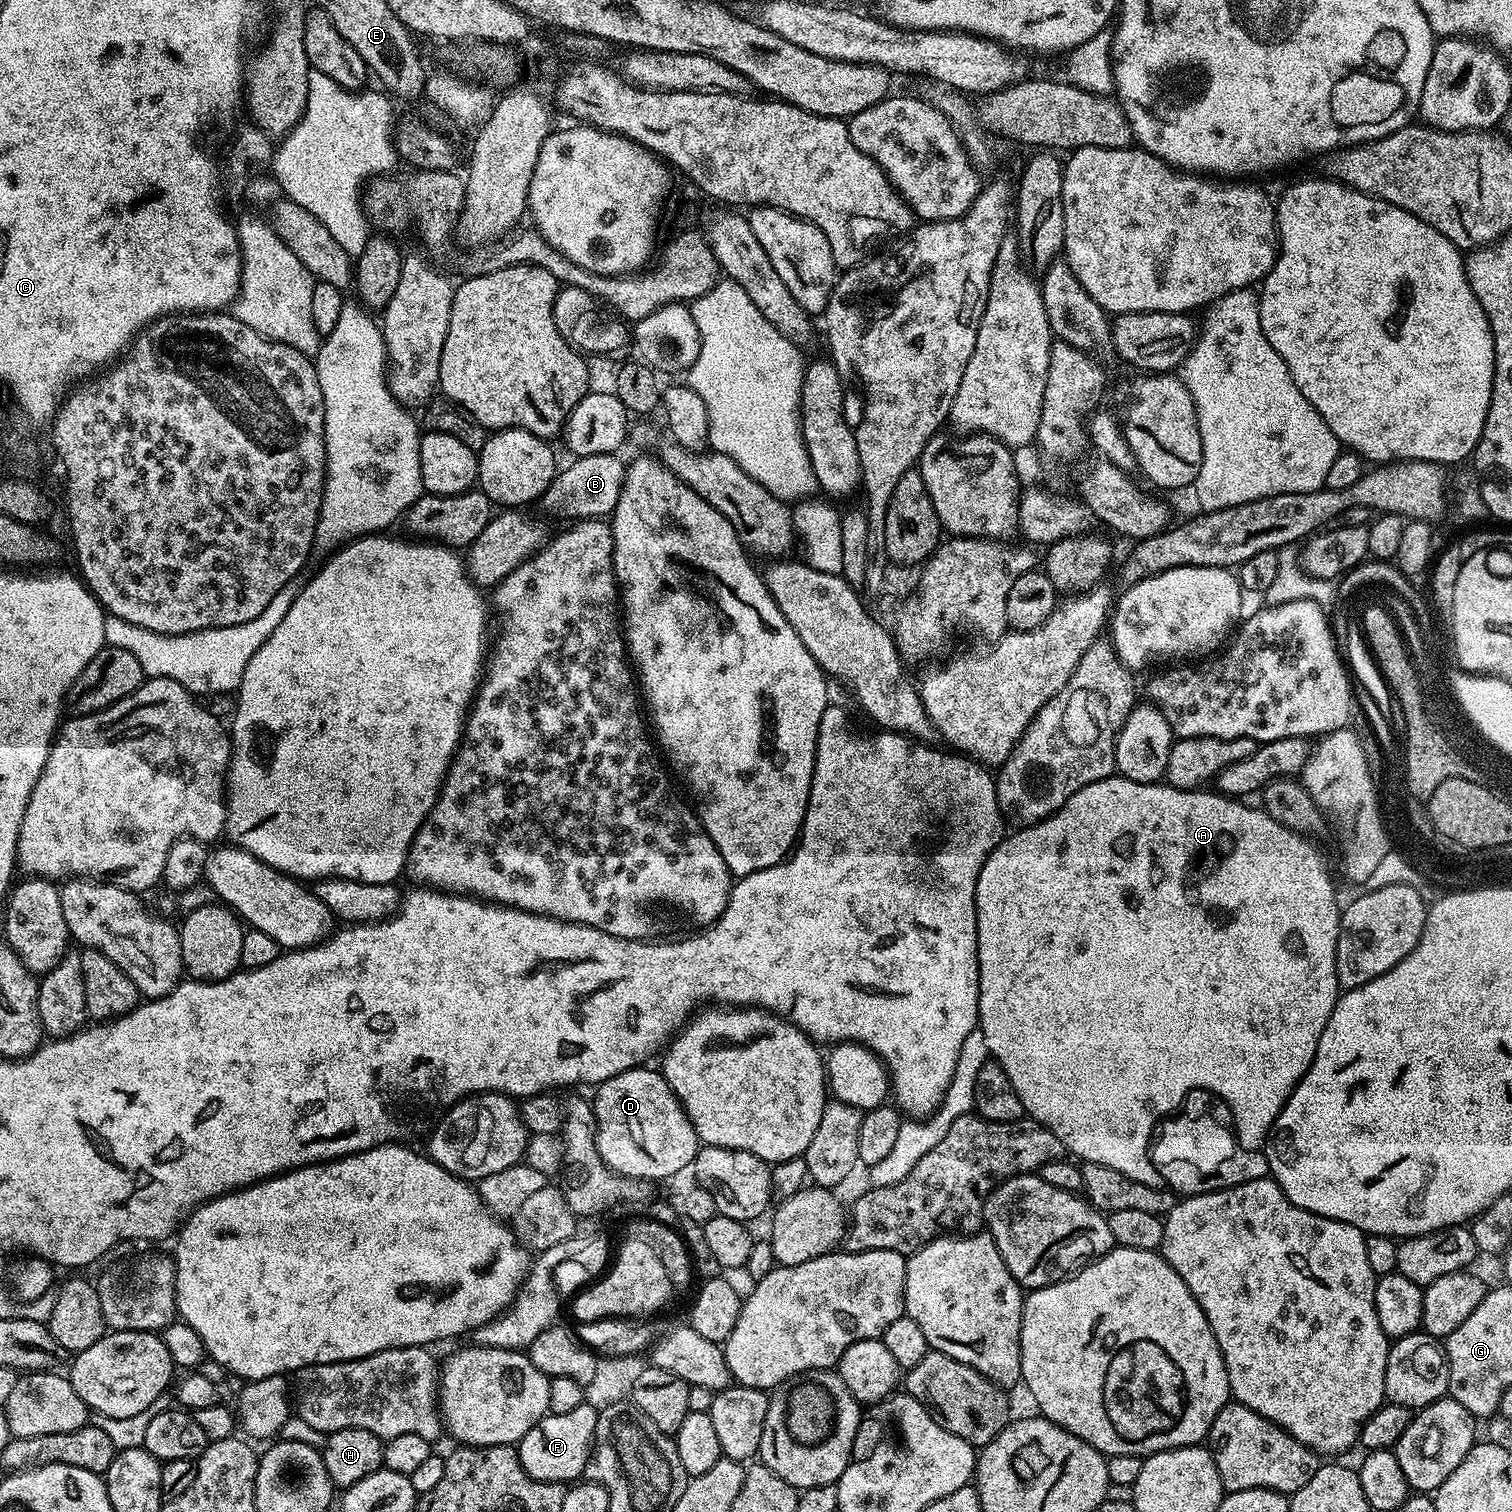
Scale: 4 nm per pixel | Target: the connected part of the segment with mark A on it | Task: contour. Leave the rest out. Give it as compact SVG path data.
M1113 774L1113 775L1111 775L1111 776L1108 776L1108 777L1106 777L1106 779L1104 779L1104 780L1099 780L1099 781L1098 781L1098 782L1090 782L1090 786L1082 786L1082 790L1078 790L1078 791L1077 791L1077 792L1075 792L1075 793L1074 793L1074 794L1070 794L1070 798L1066 798L1066 802L1065 802L1065 803L1064 803L1064 804L1063 804L1063 805L1062 805L1062 807L1061 807L1061 808L1059 808L1059 810L1058 810L1058 811L1056 811L1056 812L1055 812L1055 813L1054 813L1054 814L1053 814L1053 815L1052 815L1052 816L1047 816L1047 817L1046 817L1046 819L1045 819L1045 820L1039 820L1039 822L1037 822L1037 824L1030 824L1030 825L1027 825L1027 826L1024 826L1024 827L1021 827L1021 828L1020 828L1020 829L1019 829L1019 830L1016 830L1016 831L1020 831L1020 832L1016 832L1016 833L1014 833L1014 834L1013 834L1013 836L1012 836L1012 833L1011 833L1011 834L1008 834L1008 835L1005 835L1005 837L1004 837L1004 839L1003 839L1003 840L1001 840L1001 842L1000 842L1000 845L999 845L999 846L998 846L998 847L997 847L997 848L996 848L996 849L995 849L995 850L994 850L994 851L992 851L992 853L991 853L991 854L990 854L990 855L989 855L989 856L988 856L988 857L987 857L987 858L986 858L986 862L985 862L985 863L984 863L984 865L983 865L983 866L982 866L982 870L981 870L981 871L980 871L980 873L979 873L979 874L978 874L978 886L977 886L977 887L976 887L976 921L977 921L977 922L978 922L978 966L979 966L979 967L980 967L980 1023L979 1023L979 1025L978 1025L978 1030L979 1030L979 1032L981 1032L981 1034L983 1034L983 1035L984 1035L984 1037L985 1037L985 1038L986 1038L986 1046L987 1046L987 1047L988 1047L988 1051L989 1051L989 1053L990 1053L990 1056L991 1056L991 1059L993 1059L993 1060L995 1060L995 1061L996 1061L996 1063L998 1063L998 1064L1000 1064L1000 1065L1001 1065L1001 1066L1002 1066L1002 1070L1006 1070L1006 1078L1010 1078L1010 1086L1014 1086L1014 1094L1018 1094L1018 1102L1022 1102L1022 1106L1023 1106L1023 1107L1024 1107L1024 1111L1025 1111L1025 1113L1027 1113L1027 1115L1028 1115L1028 1116L1029 1116L1029 1117L1031 1117L1031 1119L1033 1119L1033 1120L1035 1120L1035 1121L1036 1121L1036 1123L1038 1123L1038 1124L1043 1124L1043 1125L1044 1125L1044 1128L1045 1128L1045 1129L1046 1129L1046 1130L1050 1130L1050 1131L1051 1131L1051 1132L1052 1132L1052 1133L1053 1133L1053 1134L1054 1134L1054 1138L1058 1138L1058 1142L1062 1142L1062 1143L1063 1143L1063 1144L1064 1144L1064 1146L1065 1146L1065 1149L1067 1149L1067 1151L1068 1151L1068 1152L1069 1152L1069 1153L1071 1153L1071 1152L1073 1152L1073 1154L1072 1154L1072 1153L1071 1153L1071 1155L1072 1155L1072 1156L1073 1156L1073 1157L1075 1157L1075 1159L1076 1159L1076 1160L1077 1160L1077 1161L1080 1161L1080 1162L1087 1162L1087 1163L1090 1163L1090 1164L1101 1164L1101 1165L1102 1165L1102 1166L1110 1166L1110 1170L1118 1170L1118 1174L1126 1174L1126 1178L1134 1178L1134 1182L1142 1182L1142 1186L1154 1186L1154 1187L1155 1187L1155 1188L1162 1188L1162 1187L1165 1187L1165 1183L1164 1183L1164 1179L1163 1179L1163 1178L1162 1178L1162 1174L1158 1174L1158 1170L1157 1170L1157 1169L1156 1169L1156 1167L1155 1167L1155 1166L1154 1166L1154 1162L1153 1162L1153 1161L1152 1161L1152 1154L1151 1154L1151 1151L1150 1151L1150 1145L1151 1145L1151 1143L1152 1143L1152 1141L1153 1141L1153 1139L1154 1139L1154 1133L1155 1133L1155 1132L1156 1132L1156 1131L1157 1131L1157 1128L1158 1128L1158 1125L1159 1125L1159 1124L1160 1124L1160 1123L1161 1123L1161 1121L1163 1121L1163 1120L1164 1120L1164 1119L1165 1119L1165 1118L1167 1118L1167 1117L1169 1117L1169 1116L1171 1116L1171 1115L1172 1115L1172 1113L1173 1113L1173 1112L1175 1112L1175 1111L1176 1111L1176 1109L1177 1109L1177 1108L1179 1108L1179 1107L1180 1107L1180 1104L1181 1104L1181 1103L1182 1103L1182 1102L1183 1102L1183 1100L1184 1100L1184 1099L1185 1099L1185 1098L1186 1098L1186 1094L1190 1094L1190 1093L1191 1093L1191 1092L1193 1092L1193 1091L1194 1091L1194 1089L1195 1089L1195 1088L1204 1088L1204 1089L1205 1089L1205 1090L1207 1090L1207 1091L1208 1091L1208 1092L1212 1092L1212 1093L1214 1093L1214 1095L1216 1095L1216 1096L1217 1096L1217 1097L1218 1097L1218 1098L1222 1098L1222 1099L1223 1099L1223 1100L1224 1100L1224 1101L1225 1101L1225 1102L1226 1102L1226 1106L1227 1106L1227 1107L1228 1107L1228 1109L1229 1109L1229 1110L1230 1110L1230 1114L1231 1114L1231 1115L1232 1115L1232 1126L1233 1126L1233 1129L1234 1129L1234 1131L1235 1131L1235 1134L1236 1134L1236 1140L1237 1140L1237 1142L1238 1142L1238 1143L1239 1143L1239 1144L1240 1144L1240 1145L1241 1145L1241 1146L1242 1146L1242 1147L1244 1147L1244 1148L1245 1148L1245 1149L1246 1149L1246 1150L1254 1150L1254 1151L1255 1151L1255 1152L1258 1152L1258 1151L1261 1151L1261 1149L1263 1149L1263 1148L1264 1148L1264 1147L1265 1147L1265 1145L1267 1145L1267 1142L1268 1142L1268 1136L1269 1136L1269 1134L1271 1134L1271 1133L1272 1133L1272 1127L1273 1127L1273 1126L1274 1126L1274 1122L1275 1122L1275 1121L1276 1121L1276 1119L1277 1119L1277 1118L1278 1118L1278 1114L1279 1114L1279 1113L1280 1113L1280 1111L1281 1111L1281 1110L1282 1110L1282 1109L1283 1109L1283 1108L1284 1108L1284 1107L1285 1107L1285 1106L1286 1106L1286 1102L1287 1102L1287 1101L1288 1101L1288 1099L1289 1099L1289 1098L1290 1098L1290 1094L1291 1094L1291 1093L1292 1093L1292 1092L1293 1092L1293 1091L1294 1091L1294 1089L1296 1089L1296 1087L1297 1087L1297 1086L1298 1086L1298 1082L1299 1082L1299 1081L1300 1081L1300 1079L1301 1079L1301 1078L1303 1078L1303 1077L1304 1077L1304 1075L1305 1075L1305 1074L1306 1074L1306 1073L1308 1073L1308 1071L1309 1071L1309 1070L1310 1070L1310 1062L1314 1062L1314 1054L1315 1054L1315 1053L1316 1053L1316 1049L1317 1049L1317 1048L1318 1048L1318 1038L1319 1038L1319 1037L1320 1037L1320 1035L1321 1035L1321 1034L1322 1034L1322 1030L1326 1030L1326 1022L1330 1022L1330 1014L1331 1014L1331 1013L1332 1013L1332 1011L1333 1011L1333 1010L1334 1010L1334 1006L1335 1006L1335 1005L1336 1005L1336 1002L1337 1002L1337 1000L1339 1000L1339 999L1340 999L1340 997L1341 997L1341 995L1342 995L1342 989L1341 989L1341 987L1340 987L1340 983L1339 983L1339 982L1338 982L1338 974L1337 974L1337 973L1336 973L1336 947L1337 947L1337 946L1338 946L1338 934L1339 934L1339 933L1340 933L1340 913L1341 913L1341 911L1342 911L1342 908L1341 908L1341 905L1340 905L1340 904L1339 904L1339 903L1338 903L1338 904L1337 904L1337 905L1336 905L1336 888L1335 888L1335 886L1334 886L1334 885L1332 885L1332 882L1331 882L1331 880L1330 880L1330 879L1329 879L1329 878L1328 878L1328 874L1327 874L1327 872L1326 872L1326 871L1325 871L1325 870L1324 870L1324 862L1323 862L1323 860L1322 860L1322 859L1321 859L1321 858L1320 858L1320 857L1319 857L1319 856L1318 856L1318 855L1317 855L1317 854L1316 854L1316 850L1315 850L1315 848L1314 848L1314 847L1313 847L1313 846L1312 846L1312 845L1311 845L1311 844L1310 844L1310 843L1312 843L1312 842L1311 842L1311 841L1310 841L1310 840L1309 840L1309 839L1306 839L1306 838L1305 838L1305 837L1303 837L1303 836L1301 836L1301 835L1300 835L1300 833L1298 833L1298 832L1292 832L1292 831L1291 831L1291 830L1289 830L1289 829L1288 829L1288 828L1287 828L1287 827L1286 827L1286 826L1282 826L1282 825L1281 825L1281 824L1280 824L1280 823L1278 823L1278 822L1277 822L1277 821L1276 821L1276 819L1274 819L1274 818L1273 818L1273 817L1272 817L1272 816L1271 816L1271 814L1269 814L1269 812L1265 812L1265 811L1264 811L1264 809L1263 809L1263 807L1260 807L1260 806L1256 806L1256 808L1251 808L1251 806L1250 806L1250 805L1248 805L1248 802L1241 802L1241 801L1240 801L1240 800L1239 800L1239 799L1236 799L1236 798L1233 798L1233 797L1231 797L1231 796L1225 796L1225 795L1223 795L1223 794L1221 794L1221 793L1220 793L1220 792L1219 792L1219 791L1216 791L1216 790L1213 790L1213 792L1208 792L1208 791L1209 791L1209 790L1189 790L1189 789L1186 789L1186 788L1174 788L1174 787L1172 787L1172 785L1171 785L1171 784L1169 784L1169 783L1167 783L1167 782L1157 782L1157 783L1155 783L1155 784L1143 784L1143 783L1142 783L1142 782L1134 782L1134 781L1133 781L1133 780L1128 780L1128 779L1126 779L1126 777L1124 777L1124 776L1121 776L1121 775L1119 775L1119 774Z

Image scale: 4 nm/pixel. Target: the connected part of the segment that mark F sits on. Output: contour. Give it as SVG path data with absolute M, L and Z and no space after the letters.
M583 1402L566 1414L543 1416L533 1428L526 1430L518 1445L520 1461L526 1474L551 1484L579 1481L587 1473L594 1451L597 1415L595 1407L592 1409L588 1402Z

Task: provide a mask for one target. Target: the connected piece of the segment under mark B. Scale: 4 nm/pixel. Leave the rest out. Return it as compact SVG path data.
M615 453L576 456L569 468L561 467L544 491L542 505L545 514L552 520L568 520L564 522L598 520L611 515L624 484L626 466L620 458Z

